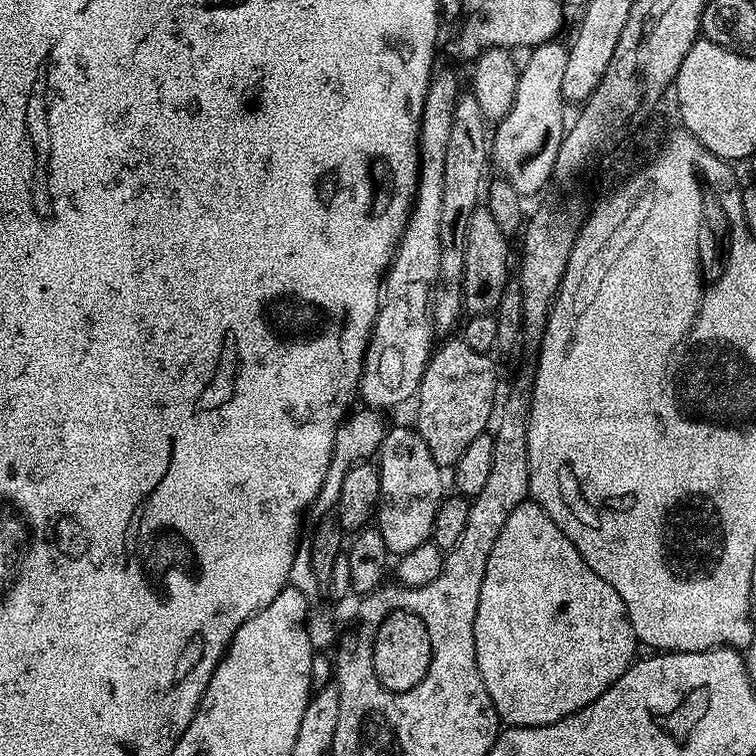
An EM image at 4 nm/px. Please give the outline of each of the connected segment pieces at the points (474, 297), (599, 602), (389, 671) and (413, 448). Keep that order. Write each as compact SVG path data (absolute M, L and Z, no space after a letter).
M478 206L470 214L464 243L464 277L462 294L464 295L464 312L474 316L486 316L495 313L502 294L508 288L508 244L509 237L494 222L487 206Z
M525 502L515 508L506 518L506 526L498 534L498 542L494 542L494 550L490 550L490 562L486 562L486 570L482 578L482 594L478 598L478 614L474 618L474 650L478 670L482 674L482 682L486 682L486 694L490 694L490 702L494 702L494 710L505 725L514 728L537 728L558 722L578 710L582 710L590 702L594 702L607 690L614 681L637 659L638 641L632 623L628 621L626 606L622 598L618 598L618 590L610 586L610 582L602 582L590 566L578 554L574 542L558 530L556 523L534 502Z
M396 604L396 608L388 608L388 612L376 620L372 640L368 640L368 664L372 664L372 680L376 680L380 692L388 692L388 696L408 696L408 692L416 692L416 688L432 676L431 658L436 660L432 628L428 628L428 620L424 620L412 604Z
M408 426L408 428L394 428L389 427L385 434L385 440L380 446L378 453L378 471L380 473L380 503L376 505L376 515L374 517L374 527L376 527L382 534L382 542L386 542L389 553L393 557L399 558L406 555L408 551L412 551L422 546L424 543L431 541L432 531L434 530L434 514L438 514L438 506L444 501L446 495L446 489L444 489L444 480L446 484L446 476L442 473L441 465L434 462L434 454L430 454L430 446L426 446L426 442L420 437L419 432L416 431L415 427Z

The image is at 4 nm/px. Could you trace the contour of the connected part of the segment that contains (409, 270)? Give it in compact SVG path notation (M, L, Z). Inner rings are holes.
M448 68L441 72L439 69L428 83L420 119L420 173L416 179L416 194L412 197L412 211L408 214L400 243L392 253L392 263L384 273L380 309L376 311L372 336L364 351L358 396L361 401L365 400L363 403L369 409L387 410L406 403L408 399L411 401L420 391L422 374L428 365L428 357L434 351L432 289L440 276L442 177L446 145L450 129L454 126L454 106L461 91L459 78Z

